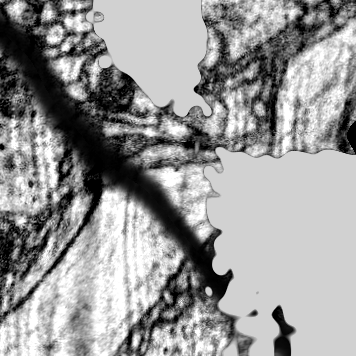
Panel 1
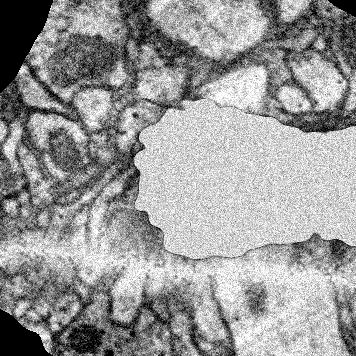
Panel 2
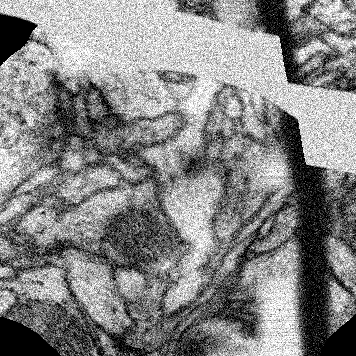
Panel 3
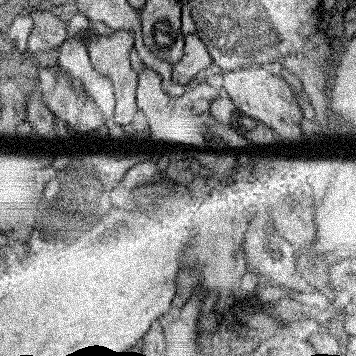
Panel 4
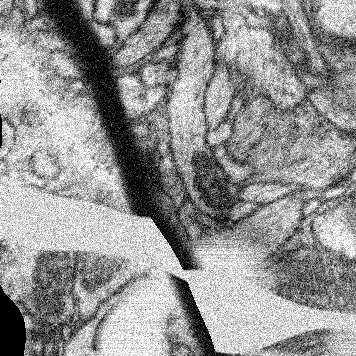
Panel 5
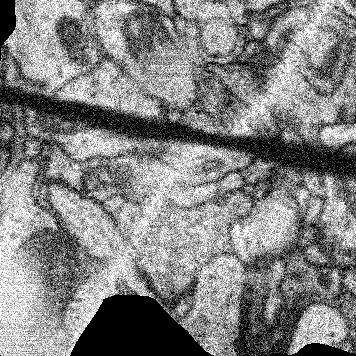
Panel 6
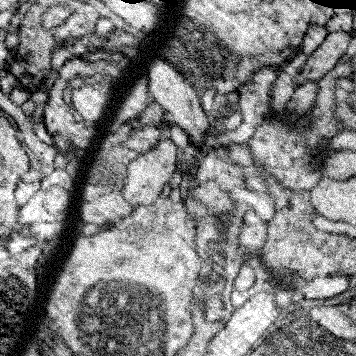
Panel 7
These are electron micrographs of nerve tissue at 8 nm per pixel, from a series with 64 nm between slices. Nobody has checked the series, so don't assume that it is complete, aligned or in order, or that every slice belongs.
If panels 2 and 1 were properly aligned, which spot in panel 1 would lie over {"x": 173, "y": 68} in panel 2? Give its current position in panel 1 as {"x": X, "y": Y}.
{"x": 260, "y": 117}

